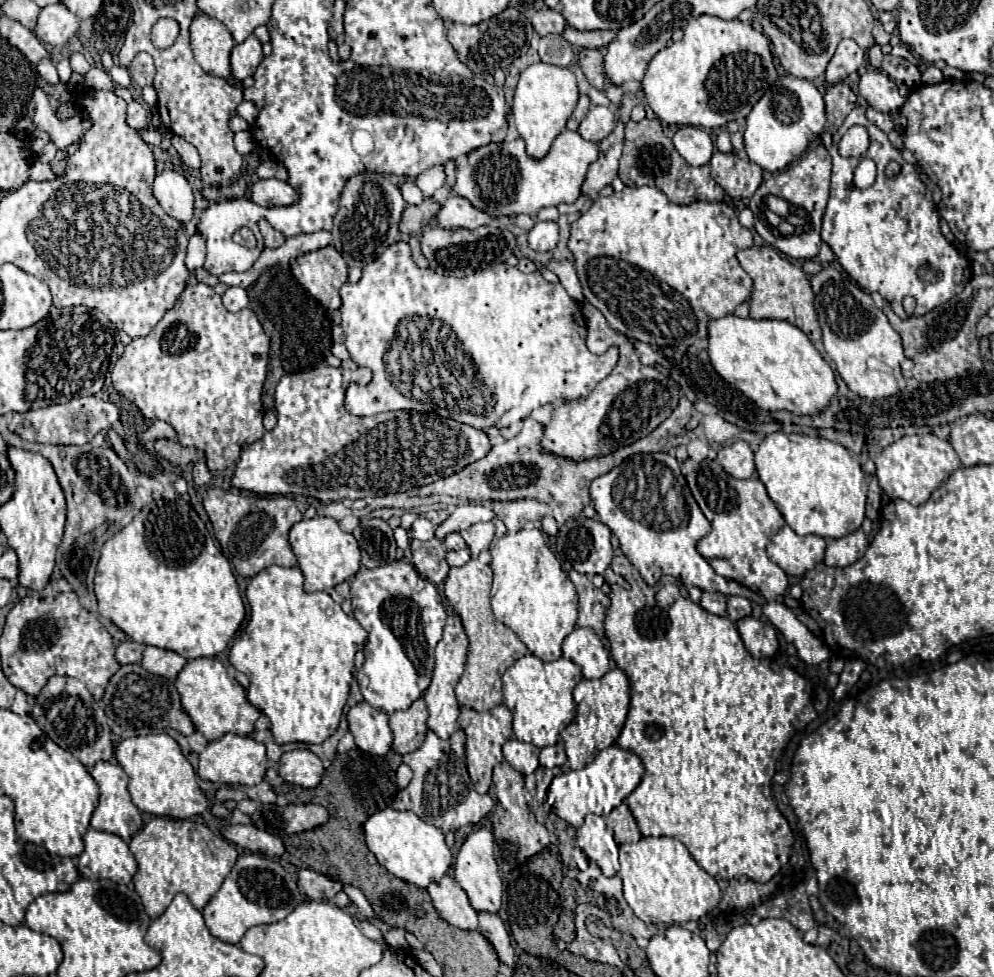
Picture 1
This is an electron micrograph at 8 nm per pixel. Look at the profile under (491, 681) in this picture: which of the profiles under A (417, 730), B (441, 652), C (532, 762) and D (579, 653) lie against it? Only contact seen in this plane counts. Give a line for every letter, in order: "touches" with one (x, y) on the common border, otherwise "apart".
A: apart
B: touches (465, 657)
C: touches (504, 672)
D: apart

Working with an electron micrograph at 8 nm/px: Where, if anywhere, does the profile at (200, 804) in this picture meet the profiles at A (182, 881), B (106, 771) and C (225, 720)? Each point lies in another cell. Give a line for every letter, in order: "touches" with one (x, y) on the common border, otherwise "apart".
A: touches (173, 817)
B: touches (127, 786)
C: apart

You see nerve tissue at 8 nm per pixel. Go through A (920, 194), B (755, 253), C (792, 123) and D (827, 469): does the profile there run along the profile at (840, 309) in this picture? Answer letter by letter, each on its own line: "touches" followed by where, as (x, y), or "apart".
A: touches (856, 282)
B: touches (814, 309)
C: apart
D: apart

